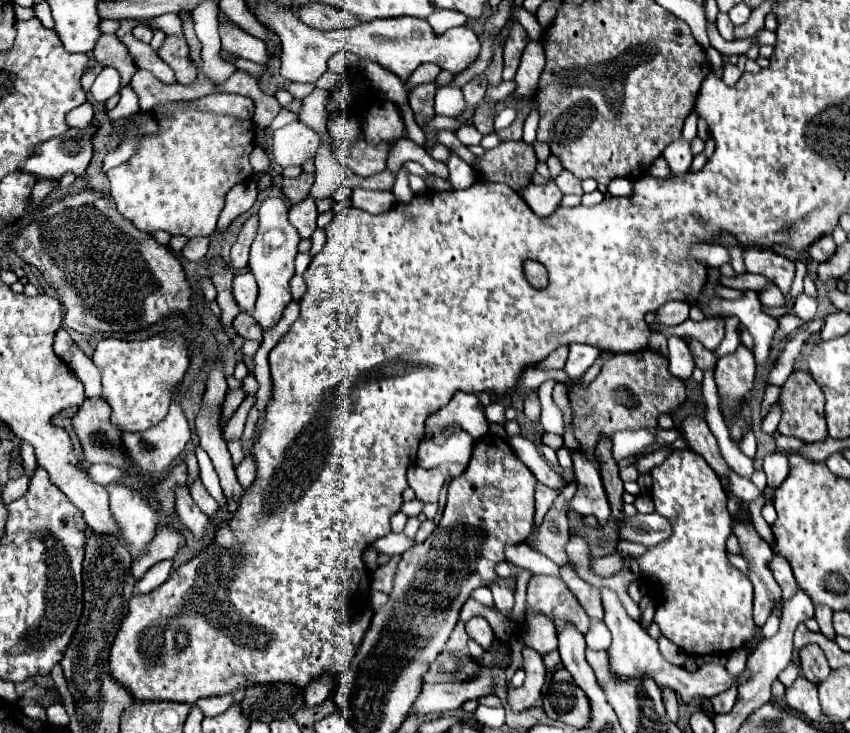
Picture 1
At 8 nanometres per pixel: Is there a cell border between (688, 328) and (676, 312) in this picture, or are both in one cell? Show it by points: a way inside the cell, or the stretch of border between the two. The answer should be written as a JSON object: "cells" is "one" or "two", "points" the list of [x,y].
{"cells":"two","points":[[655,313],[657,323],[661,324],[662,326],[677,326],[689,319]]}

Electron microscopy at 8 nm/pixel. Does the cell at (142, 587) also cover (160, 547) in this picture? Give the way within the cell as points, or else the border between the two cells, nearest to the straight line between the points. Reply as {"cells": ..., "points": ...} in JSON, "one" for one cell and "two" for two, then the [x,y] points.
{"cells":"two","points":[[137,582],[150,570],[150,567],[153,567],[154,565],[156,565],[156,563],[165,560],[172,560]]}

